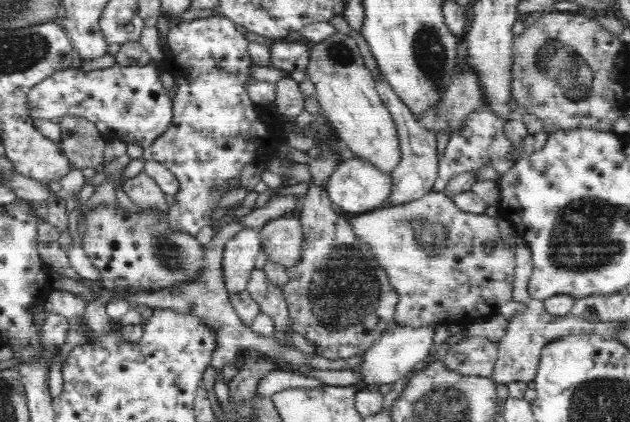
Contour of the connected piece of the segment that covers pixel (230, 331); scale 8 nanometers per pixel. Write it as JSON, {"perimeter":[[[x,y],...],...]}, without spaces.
{"perimeter":[[[237,218],[235,221],[231,221],[228,225],[223,228],[219,228],[213,234],[210,243],[205,246],[205,269],[201,271],[202,275],[194,282],[187,283],[187,285],[181,288],[168,288],[167,290],[162,290],[161,292],[142,292],[136,294],[124,294],[116,295],[110,297],[110,302],[116,302],[120,300],[126,300],[129,304],[136,303],[144,304],[152,309],[171,309],[177,312],[191,314],[193,316],[199,317],[201,322],[205,322],[207,326],[215,330],[215,342],[217,342],[217,347],[213,351],[213,357],[211,357],[211,367],[222,368],[226,363],[229,363],[237,355],[237,353],[252,352],[260,354],[265,358],[276,359],[279,363],[287,363],[288,365],[306,365],[307,367],[312,367],[313,369],[328,369],[329,371],[337,370],[353,370],[359,369],[361,363],[363,363],[363,357],[365,354],[357,354],[353,358],[345,359],[325,359],[319,356],[317,353],[314,355],[309,355],[301,352],[293,344],[287,344],[283,340],[277,340],[277,338],[270,337],[265,338],[255,332],[249,327],[245,326],[241,322],[241,318],[235,312],[233,304],[229,302],[230,293],[226,289],[226,284],[224,281],[224,275],[221,273],[221,261],[224,252],[225,242],[232,238],[236,233],[243,229],[244,225],[242,223],[242,218]]]}

